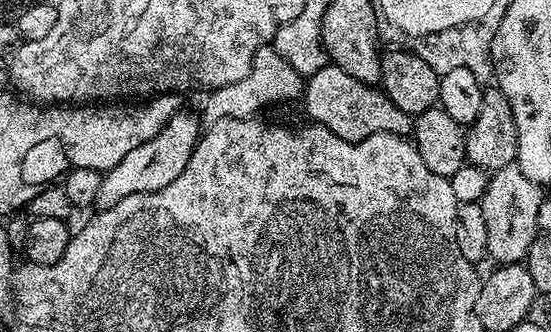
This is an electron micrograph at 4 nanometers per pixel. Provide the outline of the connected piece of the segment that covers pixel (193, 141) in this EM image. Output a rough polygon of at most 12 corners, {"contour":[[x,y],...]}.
{"contour":[[175,114],[104,174],[95,209],[182,176],[202,122]]}

